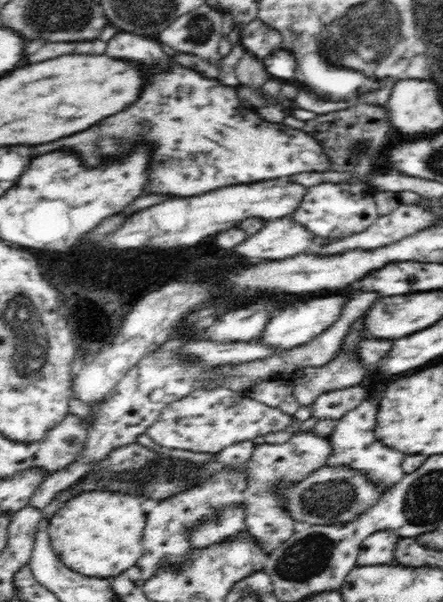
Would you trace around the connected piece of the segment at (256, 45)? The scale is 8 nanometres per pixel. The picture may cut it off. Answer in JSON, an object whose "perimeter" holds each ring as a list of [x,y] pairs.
{"perimeter":[[[259,18],[244,24],[240,31],[239,43],[246,51],[261,59],[267,57],[273,50],[280,49],[281,42],[281,34]]]}

